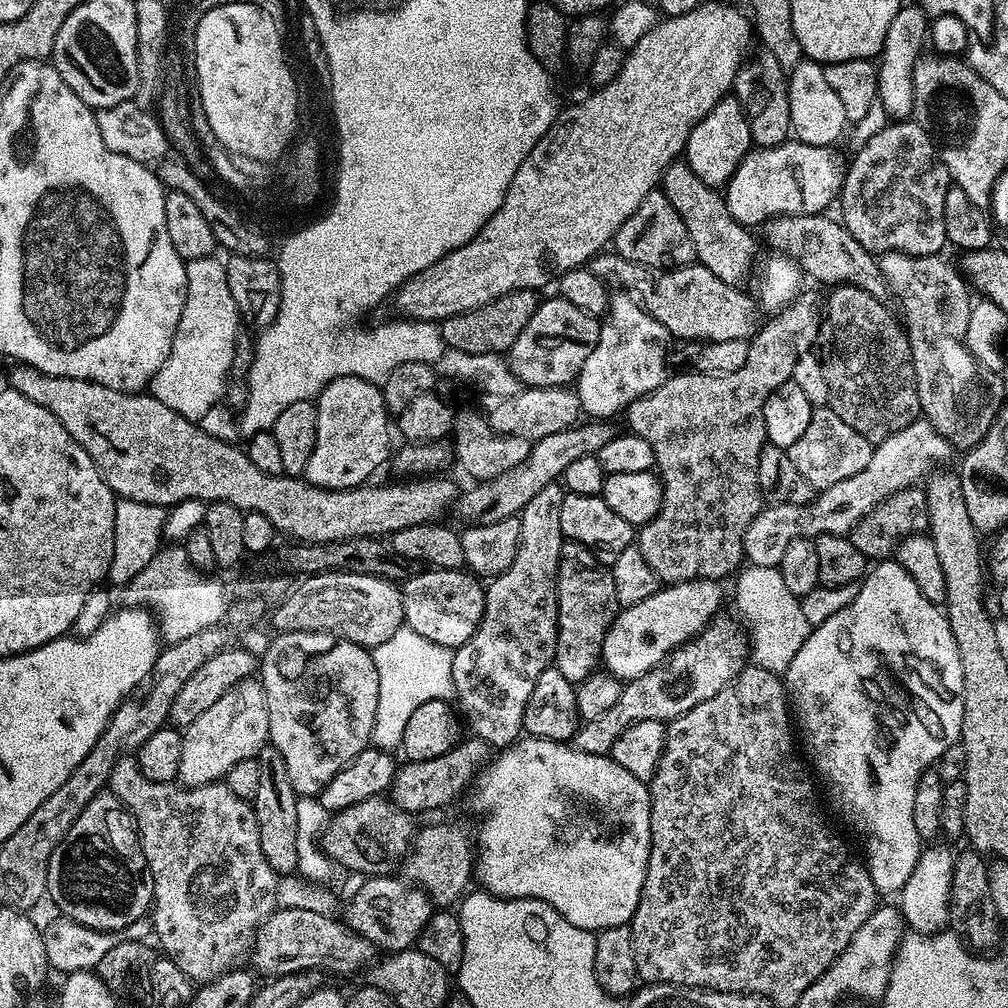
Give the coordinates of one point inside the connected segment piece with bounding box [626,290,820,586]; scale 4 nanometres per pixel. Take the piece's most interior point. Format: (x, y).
(707, 432)

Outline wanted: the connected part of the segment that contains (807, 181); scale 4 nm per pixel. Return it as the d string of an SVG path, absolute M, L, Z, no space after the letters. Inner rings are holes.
M792 138L774 148L756 148L749 152L748 157L740 163L738 170L726 185L726 203L728 212L739 224L745 226L763 225L765 220L771 220L774 216L782 216L793 211L792 195L800 203L799 211L805 216L815 216L829 211L828 207L837 203L838 197L844 186L845 161L840 161L840 156L831 147L810 146L801 144L799 140Z

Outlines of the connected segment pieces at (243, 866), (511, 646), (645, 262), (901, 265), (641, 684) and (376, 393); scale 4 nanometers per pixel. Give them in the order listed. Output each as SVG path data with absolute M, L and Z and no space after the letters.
M121 754L118 762L114 762L107 791L117 796L136 820L140 845L152 875L154 903L150 909L150 921L156 927L161 946L176 959L175 971L197 985L208 984L233 971L244 943L245 948L249 943L250 933L278 908L278 874L270 862L266 862L266 854L262 854L255 807L249 801L238 798L226 782L203 784L197 788L186 788L176 782L150 782L132 754Z
M559 483L547 484L539 494L534 494L534 498L530 498L530 502L526 502L518 517L518 554L514 554L510 570L506 570L500 576L491 577L484 594L484 613L478 630L474 630L472 637L452 654L452 691L455 703L463 719L468 719L468 724L472 727L471 735L477 740L485 740L496 750L503 750L521 739L524 732L526 702L530 702L530 694L534 694L534 682L542 678L546 669L553 667L556 658L556 575L560 569L562 546L566 542L560 521L565 495L565 489Z
M660 190L646 194L638 210L634 210L634 214L622 222L614 237L614 251L617 256L649 270L685 268L696 260L690 234L686 234L686 222L682 222L678 210L674 210L674 206Z
M885 252L879 257L880 269L888 283L889 293L900 303L900 308L904 311L902 315L902 324L908 334L908 341L910 342L910 350L912 351L912 361L914 362L914 374L918 378L918 398L920 399L920 411L923 419L929 420L938 430L938 434L942 434L956 450L967 450L975 446L978 442L982 442L982 438L986 438L986 434L992 428L992 423L996 420L996 415L1001 408L1005 407L1006 400L1004 400L1004 380L1000 372L990 370L986 366L982 366L974 358L974 354L970 354L970 350L965 346L963 339L966 334L966 326L970 322L970 310L974 303L973 297L968 297L970 293L969 285L966 283L965 277L959 271L956 272L947 264L946 261L940 260L939 255L935 256L911 256L905 252Z
M720 618L713 619L699 636L677 648L663 666L651 668L638 679L627 681L618 702L614 702L614 706L610 706L606 714L596 720L581 723L574 737L575 747L595 756L609 755L622 730L647 720L673 720L686 714L686 710L694 710L698 702L714 698L714 694L718 694L722 686L726 686L746 667L749 656L749 641L735 640L731 630L724 628Z
M357 376L334 378L315 397L318 414L318 438L314 454L306 466L303 479L324 489L357 488L367 485L372 475L384 464L388 456L390 413L379 383Z

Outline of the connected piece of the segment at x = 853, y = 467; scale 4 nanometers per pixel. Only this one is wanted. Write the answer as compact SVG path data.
M820 406L815 409L810 418L810 426L802 433L802 438L794 442L794 446L787 448L790 462L794 462L798 474L804 479L813 490L823 490L834 486L834 482L842 482L846 478L854 478L862 470L866 470L866 462L870 462L874 445L854 426L846 426L838 414L827 406Z

